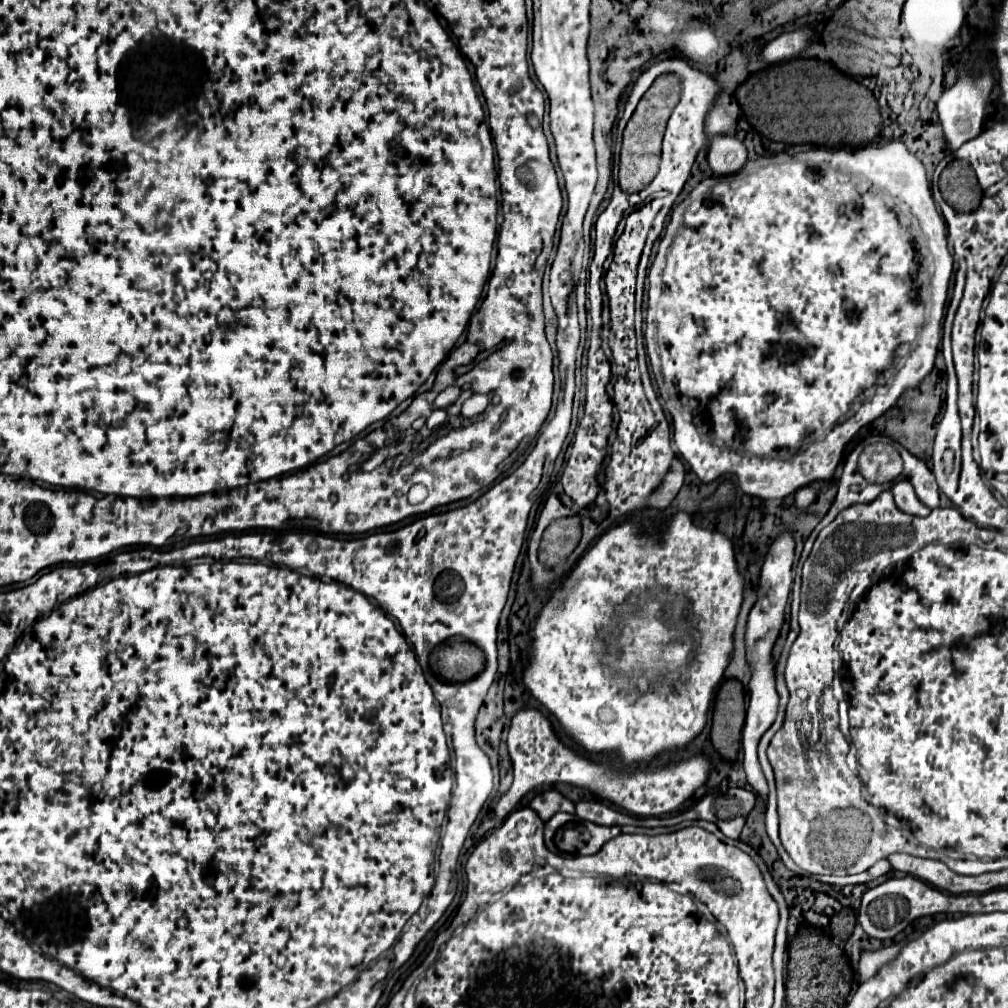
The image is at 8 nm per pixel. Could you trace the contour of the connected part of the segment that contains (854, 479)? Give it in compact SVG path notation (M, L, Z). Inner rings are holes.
M852 451L846 461L844 461L844 469L842 469L842 477L838 483L838 493L836 499L832 501L826 519L822 523L830 523L842 509L854 505L854 503L870 503L876 499L878 493L882 493L884 487L878 487L876 483L868 483L856 467L856 453Z

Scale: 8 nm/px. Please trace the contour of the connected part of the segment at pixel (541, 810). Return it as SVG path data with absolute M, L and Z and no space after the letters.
M548 789L548 791L538 793L538 795L532 799L530 807L540 815L542 821L548 821L552 815L556 815L556 813L560 813L560 811L574 813L574 807L576 807L576 805L574 805L568 797L564 797L562 793L558 793L556 789Z

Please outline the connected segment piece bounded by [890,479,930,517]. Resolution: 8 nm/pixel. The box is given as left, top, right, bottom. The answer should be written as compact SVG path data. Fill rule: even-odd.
M906 479L892 483L890 491L892 491L894 501L900 511L904 511L908 515L920 515L920 517L926 517L930 513L930 509L916 499L916 493L912 491L912 483L908 483Z

